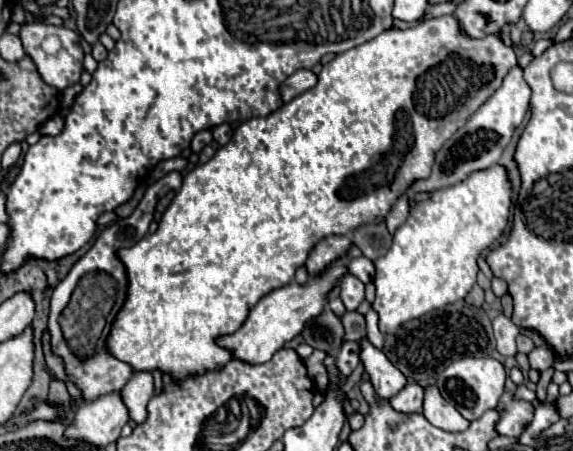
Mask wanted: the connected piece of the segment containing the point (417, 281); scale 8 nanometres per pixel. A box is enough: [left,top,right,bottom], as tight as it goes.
[372,165,510,333]

